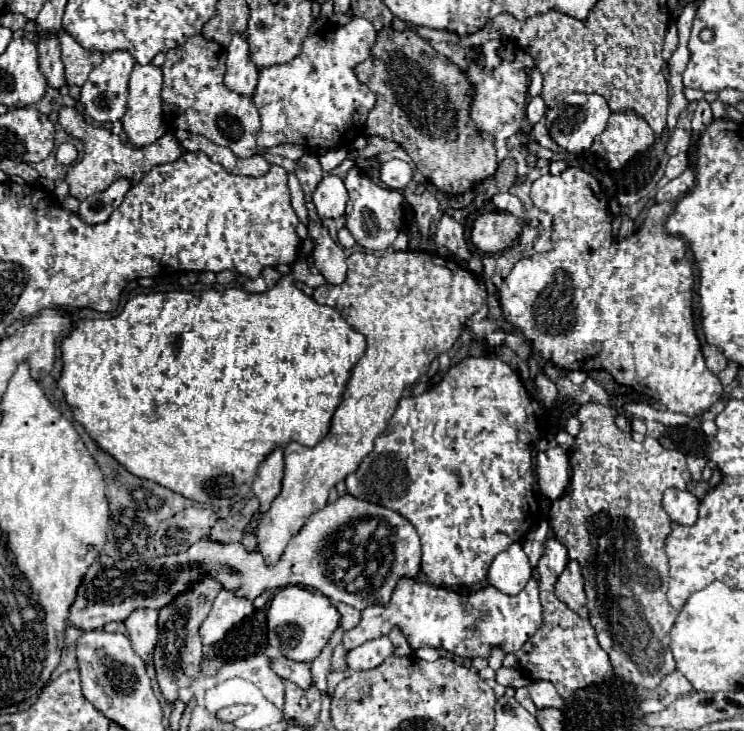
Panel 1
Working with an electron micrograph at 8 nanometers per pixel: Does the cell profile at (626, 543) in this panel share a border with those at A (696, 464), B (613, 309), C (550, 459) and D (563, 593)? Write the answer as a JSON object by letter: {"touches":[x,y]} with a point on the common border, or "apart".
{"A":{"touches":[687,466]},"B":{"touches":[679,413]},"C":{"touches":[569,478]},"D":{"touches":[583,584]}}

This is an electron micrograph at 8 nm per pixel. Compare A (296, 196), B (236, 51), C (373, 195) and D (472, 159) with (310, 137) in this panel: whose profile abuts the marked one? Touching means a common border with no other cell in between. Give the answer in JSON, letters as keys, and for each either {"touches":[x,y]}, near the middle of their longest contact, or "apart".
{"A":"apart","B":{"touches":[256,83]},"C":"apart","D":{"touches":[365,83]}}

